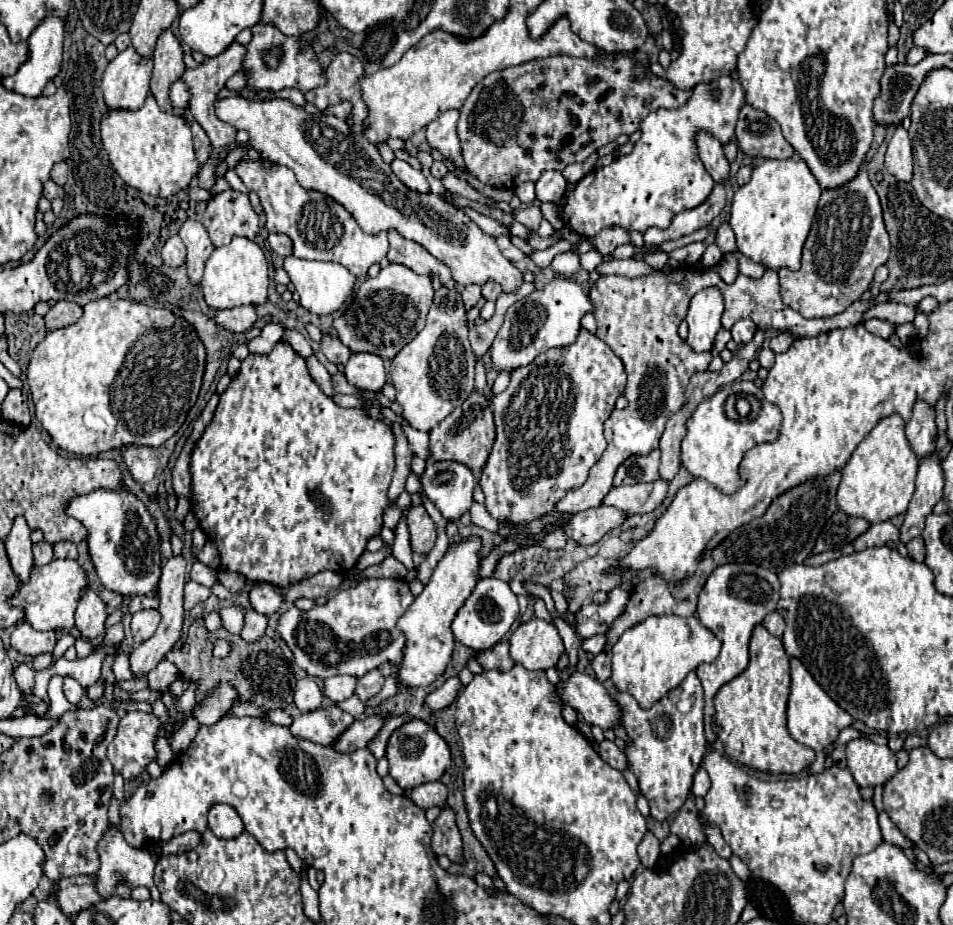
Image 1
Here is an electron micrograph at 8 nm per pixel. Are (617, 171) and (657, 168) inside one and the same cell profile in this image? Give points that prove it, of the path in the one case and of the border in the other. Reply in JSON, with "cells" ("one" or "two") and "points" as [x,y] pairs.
{"cells":"one","points":[[639,182]]}

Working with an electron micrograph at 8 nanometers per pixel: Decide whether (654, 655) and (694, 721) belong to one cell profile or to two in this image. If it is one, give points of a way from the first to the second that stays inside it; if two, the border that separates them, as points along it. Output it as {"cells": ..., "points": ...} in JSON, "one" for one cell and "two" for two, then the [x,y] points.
{"cells":"two","points":[[633,696],[642,708],[650,709],[658,700],[666,696],[670,690],[677,688],[678,684],[681,684],[682,680],[690,672],[696,671]]}

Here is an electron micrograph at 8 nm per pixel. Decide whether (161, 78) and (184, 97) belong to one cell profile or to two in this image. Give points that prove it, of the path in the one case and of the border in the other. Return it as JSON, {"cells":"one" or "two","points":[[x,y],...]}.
{"cells":"two","points":[[182,77],[178,78],[178,80],[176,80],[173,84],[170,84],[169,99],[170,104],[173,105],[174,108],[184,109]]}

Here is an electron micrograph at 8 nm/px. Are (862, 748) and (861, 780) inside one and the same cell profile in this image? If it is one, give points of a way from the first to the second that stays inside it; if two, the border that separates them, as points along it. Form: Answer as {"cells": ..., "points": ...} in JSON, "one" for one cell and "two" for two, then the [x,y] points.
{"cells":"one","points":[[855,764]]}

